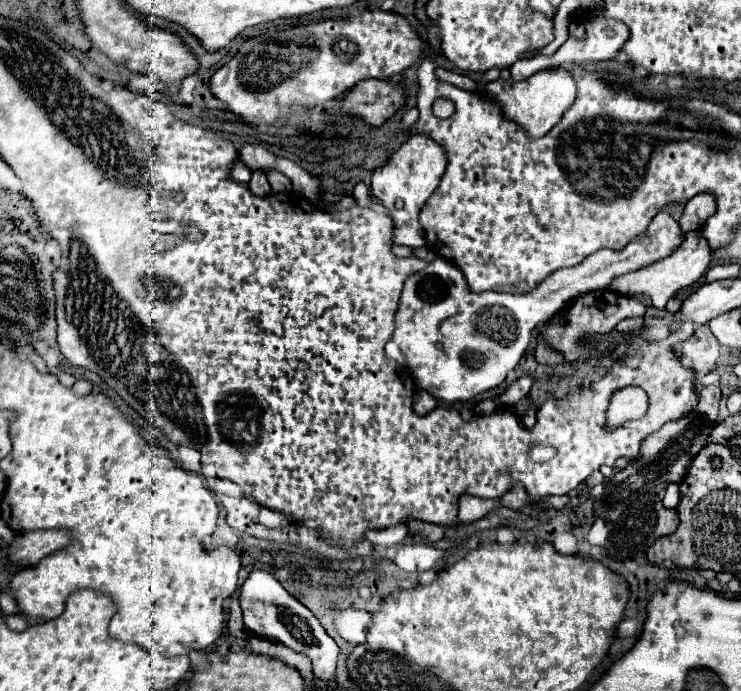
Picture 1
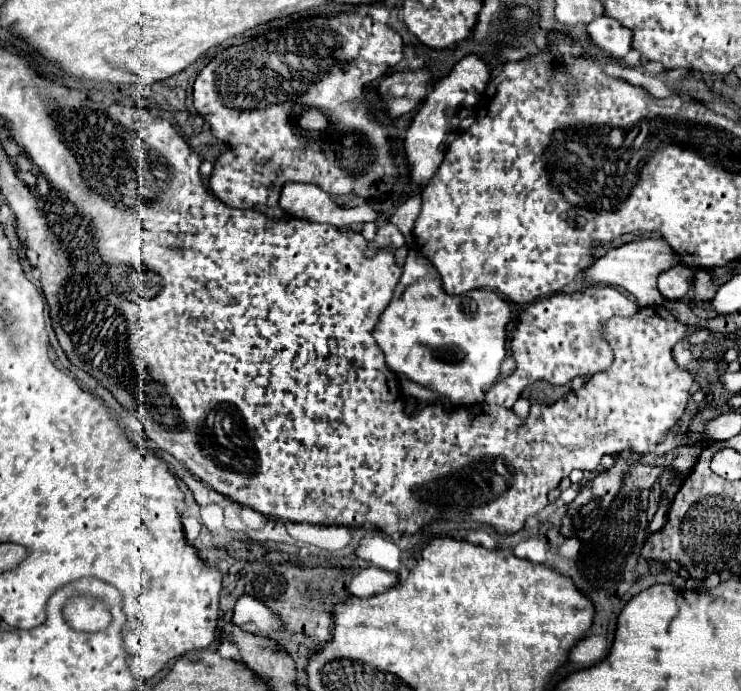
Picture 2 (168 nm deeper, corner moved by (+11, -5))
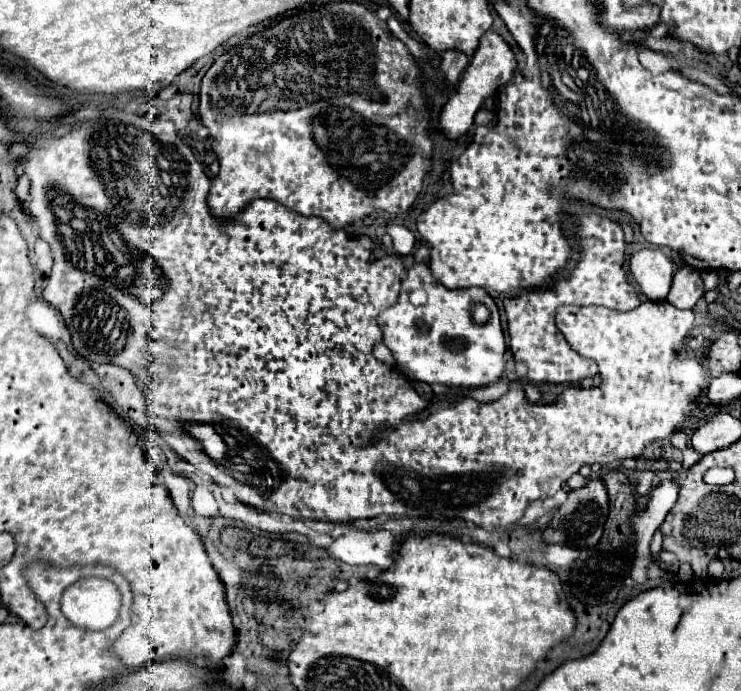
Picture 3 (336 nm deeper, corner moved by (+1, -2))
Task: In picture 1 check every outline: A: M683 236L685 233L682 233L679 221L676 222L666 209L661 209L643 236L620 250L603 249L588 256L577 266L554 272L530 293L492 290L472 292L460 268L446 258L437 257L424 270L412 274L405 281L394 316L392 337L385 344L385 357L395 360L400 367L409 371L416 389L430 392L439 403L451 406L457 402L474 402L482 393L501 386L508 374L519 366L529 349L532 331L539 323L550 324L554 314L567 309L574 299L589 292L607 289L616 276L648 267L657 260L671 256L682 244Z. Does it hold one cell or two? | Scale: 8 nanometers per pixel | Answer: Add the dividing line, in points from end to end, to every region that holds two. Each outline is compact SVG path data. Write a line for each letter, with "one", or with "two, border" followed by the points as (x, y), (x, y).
A: one

